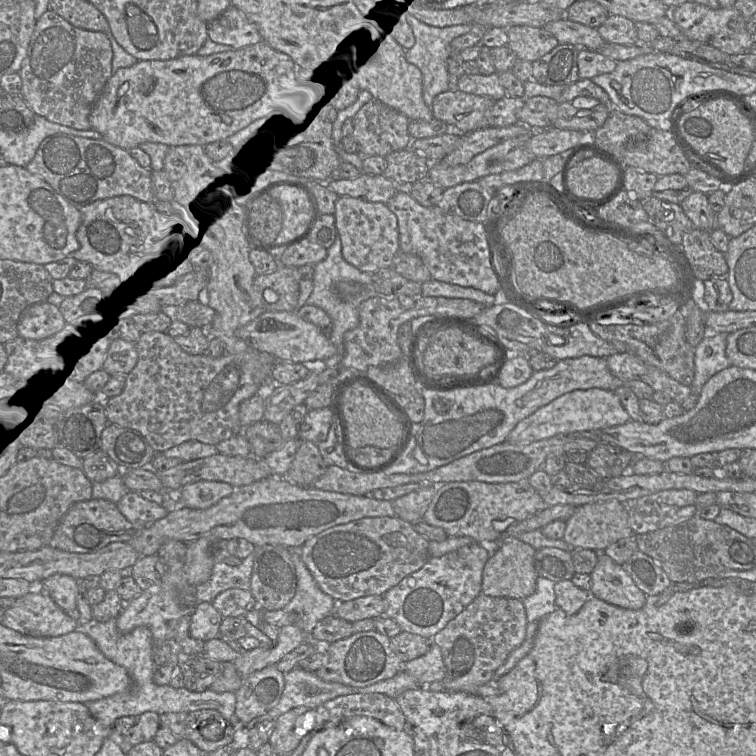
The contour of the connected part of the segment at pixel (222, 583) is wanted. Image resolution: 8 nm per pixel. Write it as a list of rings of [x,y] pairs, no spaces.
[[[254,551],[237,566],[215,562],[209,580],[195,588],[196,602],[212,603],[218,594],[231,588],[249,589],[255,557]]]

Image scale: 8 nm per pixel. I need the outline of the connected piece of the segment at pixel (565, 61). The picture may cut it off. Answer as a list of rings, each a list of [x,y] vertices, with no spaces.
[[[559,43],[553,50],[532,62],[532,79],[545,85],[566,86],[578,81],[577,46]]]

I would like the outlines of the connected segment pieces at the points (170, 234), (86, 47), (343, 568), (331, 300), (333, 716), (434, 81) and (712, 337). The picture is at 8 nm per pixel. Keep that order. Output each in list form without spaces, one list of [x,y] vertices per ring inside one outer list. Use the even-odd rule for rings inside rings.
[[[129,195],[115,196],[94,201],[80,208],[81,223],[76,231],[76,238],[80,244],[77,251],[71,253],[77,261],[85,261],[91,264],[94,269],[116,272],[124,276],[124,278],[138,282],[146,287],[164,287],[174,283],[180,277],[188,272],[188,263],[185,259],[185,248],[181,240],[181,231],[174,225],[171,217],[159,212],[154,203],[146,203]]]
[[[49,8],[36,21],[27,54],[19,70],[22,80],[21,95],[36,115],[77,130],[89,130],[91,109],[113,74],[112,58],[111,43],[104,32],[77,28]]]
[[[397,516],[366,517],[334,526],[311,537],[300,548],[300,555],[319,588],[340,603],[364,596],[384,595],[426,564],[430,558],[429,543],[415,530],[414,524]]]
[[[336,235],[333,244],[327,249],[323,261],[314,265],[312,277],[313,290],[306,304],[314,305],[324,310],[331,319],[331,330],[329,339],[336,347],[337,353],[324,361],[326,367],[338,366],[344,356],[344,335],[346,332],[355,329],[359,325],[360,305],[373,296],[376,296],[372,283],[372,274],[363,272],[344,260],[341,253],[341,241]],[[339,281],[355,281],[363,285],[363,290],[354,300],[342,300],[334,293],[334,284]]]
[[[355,693],[336,697],[315,708],[311,732],[338,726],[355,716],[367,716],[383,724],[402,730],[407,720],[396,699],[381,693]]]
[[[402,16],[404,24],[414,39],[414,45],[411,48],[402,48],[403,56],[409,63],[415,65],[421,71],[423,76],[423,99],[427,106],[431,108],[434,97],[452,87],[451,77],[447,70],[447,60],[451,56],[450,43],[454,38],[470,31],[472,24],[435,27],[422,23],[412,17]]]
[[[710,332],[695,347],[693,391],[700,391],[714,374],[731,365],[725,352],[728,334]]]

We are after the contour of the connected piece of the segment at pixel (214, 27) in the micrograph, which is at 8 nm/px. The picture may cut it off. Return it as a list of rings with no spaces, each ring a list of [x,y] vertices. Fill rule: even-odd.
[[[230,6],[208,24],[210,40],[218,44],[242,49],[263,42],[256,25],[235,6]]]

